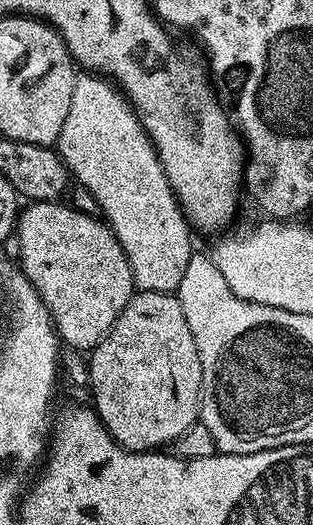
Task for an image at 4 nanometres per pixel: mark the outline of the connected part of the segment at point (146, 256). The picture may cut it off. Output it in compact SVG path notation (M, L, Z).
M75 75L72 106L68 106L68 118L64 118L64 130L60 130L58 135L56 151L67 173L73 179L74 176L78 179L75 180L77 187L88 190L88 194L96 198L99 213L118 239L118 245L124 250L126 261L130 264L130 272L134 275L135 285L144 292L173 293L192 255L191 229L177 198L174 197L174 191L170 188L162 164L158 161L158 155L149 134L146 133L146 127L139 120L137 112L125 94L105 75Z

